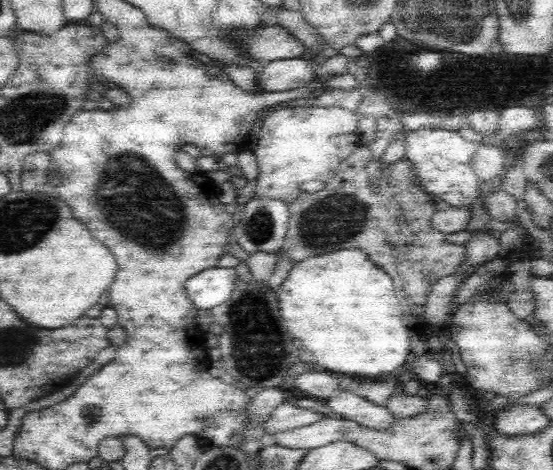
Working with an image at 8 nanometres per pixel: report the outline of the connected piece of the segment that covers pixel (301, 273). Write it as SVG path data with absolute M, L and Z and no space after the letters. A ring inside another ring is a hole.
M343 248L334 252L323 252L319 255L307 256L307 259L297 262L290 270L289 276L281 285L281 289L278 292L278 302L280 305L280 314L291 334L291 337L297 341L301 339L303 341L303 349L312 353L315 363L323 369L329 371L335 371L335 373L343 373L343 375L349 375L349 377L367 377L367 379L385 379L387 377L395 377L398 375L407 365L405 361L409 359L409 327L403 325L401 321L401 313L399 313L399 307L397 307L397 297L395 297L395 291L393 291L393 283L391 283L391 277L386 273L383 268L373 263L373 260L369 258L367 252L363 252L361 248Z

